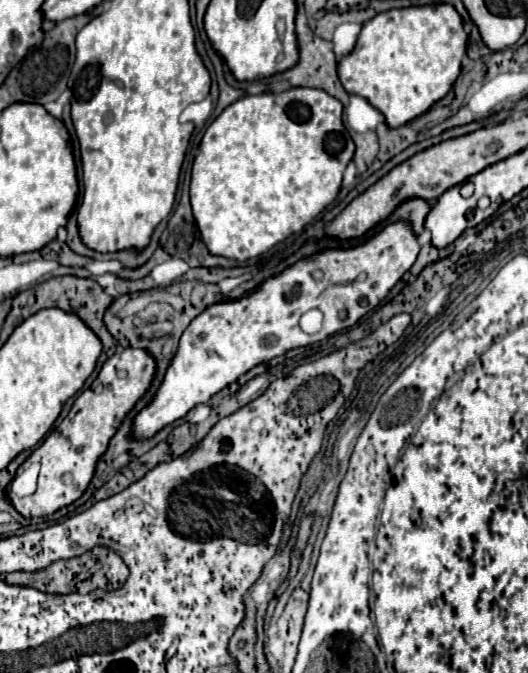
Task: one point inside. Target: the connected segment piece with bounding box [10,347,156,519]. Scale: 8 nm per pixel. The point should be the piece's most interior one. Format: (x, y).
(69, 457)

